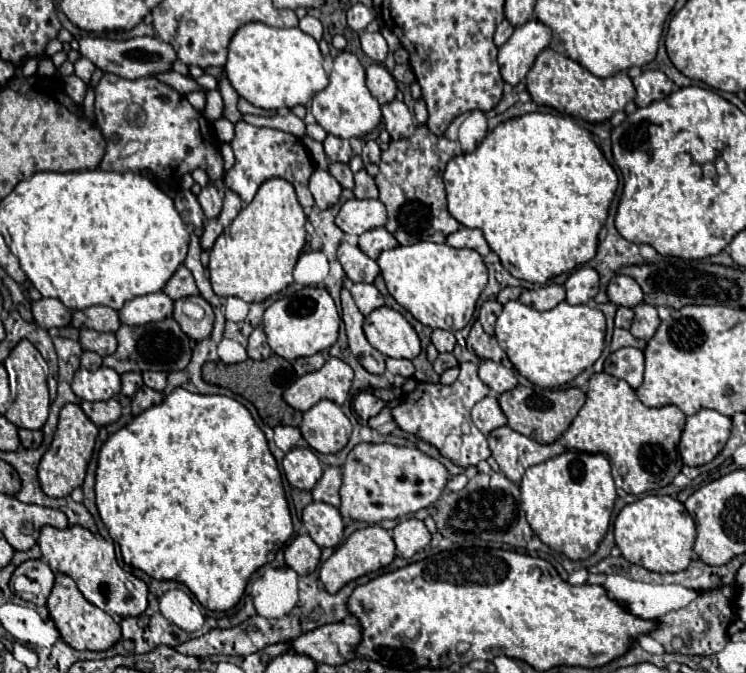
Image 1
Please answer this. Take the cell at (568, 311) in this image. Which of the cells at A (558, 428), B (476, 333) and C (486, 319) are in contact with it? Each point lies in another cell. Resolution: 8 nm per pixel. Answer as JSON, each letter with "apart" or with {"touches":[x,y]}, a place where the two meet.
{"A":{"touches":[551,388]},"B":{"touches":[499,345]},"C":{"touches":[496,320]}}

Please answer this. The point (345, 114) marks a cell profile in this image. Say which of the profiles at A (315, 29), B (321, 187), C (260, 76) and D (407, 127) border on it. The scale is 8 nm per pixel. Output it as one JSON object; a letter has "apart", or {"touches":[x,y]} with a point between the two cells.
{"A":"apart","B":"apart","C":{"touches":[321,89]},"D":{"touches":[381,116]}}

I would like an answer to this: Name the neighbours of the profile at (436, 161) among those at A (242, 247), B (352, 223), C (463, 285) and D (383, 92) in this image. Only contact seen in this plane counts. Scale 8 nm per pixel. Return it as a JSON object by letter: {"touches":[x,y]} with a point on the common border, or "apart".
{"A":"apart","B":{"touches":[386,210]},"C":{"touches":[421,241]},"D":"apart"}

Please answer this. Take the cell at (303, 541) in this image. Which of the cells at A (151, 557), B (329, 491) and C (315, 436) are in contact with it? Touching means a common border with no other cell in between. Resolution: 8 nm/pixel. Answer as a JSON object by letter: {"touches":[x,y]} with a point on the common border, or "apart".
{"A":{"touches":[289,541]},"B":"apart","C":"apart"}

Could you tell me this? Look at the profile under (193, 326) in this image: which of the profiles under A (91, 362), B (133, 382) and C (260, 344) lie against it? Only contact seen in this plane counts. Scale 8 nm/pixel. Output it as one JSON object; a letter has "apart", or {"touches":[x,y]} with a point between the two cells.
{"A":"apart","B":"apart","C":"apart"}

